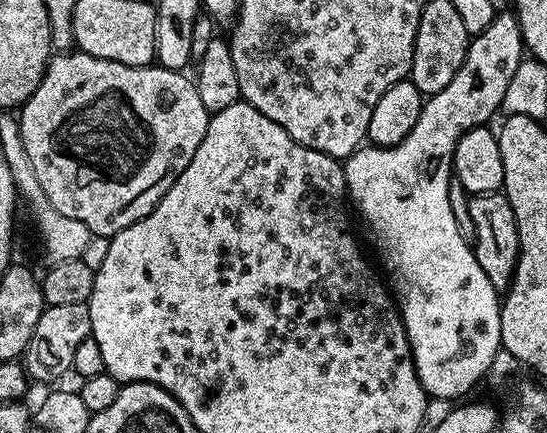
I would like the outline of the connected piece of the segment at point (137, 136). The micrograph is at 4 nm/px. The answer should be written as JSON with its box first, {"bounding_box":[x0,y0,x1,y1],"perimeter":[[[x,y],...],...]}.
{"bounding_box":[19,51,210,238],"perimeter":[[[61,51],[50,56],[39,87],[35,87],[33,94],[20,106],[19,120],[23,147],[27,147],[27,159],[31,159],[31,167],[35,167],[35,175],[39,175],[39,187],[43,187],[47,199],[51,199],[55,211],[67,215],[67,219],[79,219],[79,223],[83,223],[83,227],[87,227],[90,234],[110,238],[143,219],[156,207],[159,199],[167,195],[175,179],[179,179],[187,163],[191,163],[195,151],[199,151],[199,143],[203,143],[203,135],[209,126],[210,110],[203,107],[203,99],[199,99],[196,84],[190,78],[188,81],[185,75],[184,72],[175,69],[162,69],[153,65],[124,65],[80,51]]]}

